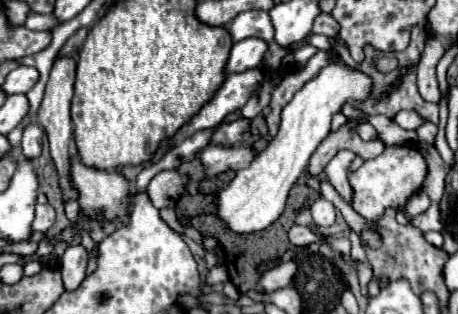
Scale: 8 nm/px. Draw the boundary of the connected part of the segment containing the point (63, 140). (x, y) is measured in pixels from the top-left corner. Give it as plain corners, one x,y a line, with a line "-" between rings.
56,58
52,70
50,70
50,80
46,84
44,100
38,110
38,122
44,126
48,138
50,138
50,152
52,160
58,168
60,174
60,186
64,190
64,200
78,198
78,192
70,186
68,182
68,166
70,166
70,152
72,152
72,118
70,118
70,100
74,94
74,76
76,76
76,60
74,58

